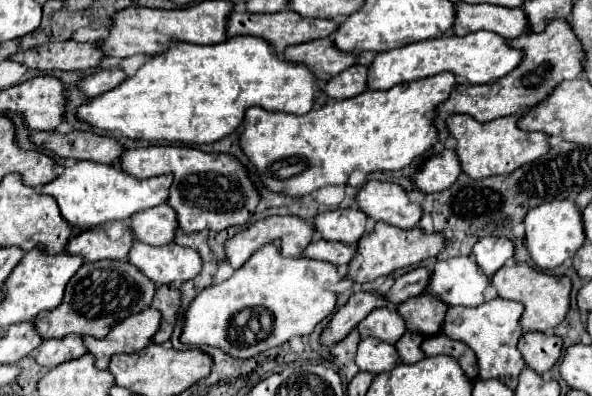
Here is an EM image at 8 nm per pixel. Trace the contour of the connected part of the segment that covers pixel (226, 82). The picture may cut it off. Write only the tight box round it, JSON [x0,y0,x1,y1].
[76,36,318,144]

